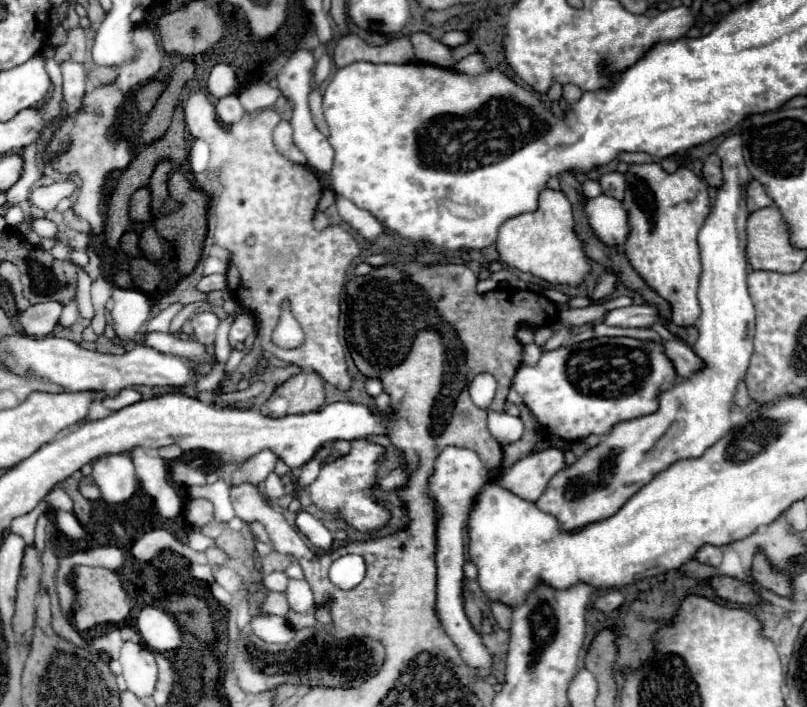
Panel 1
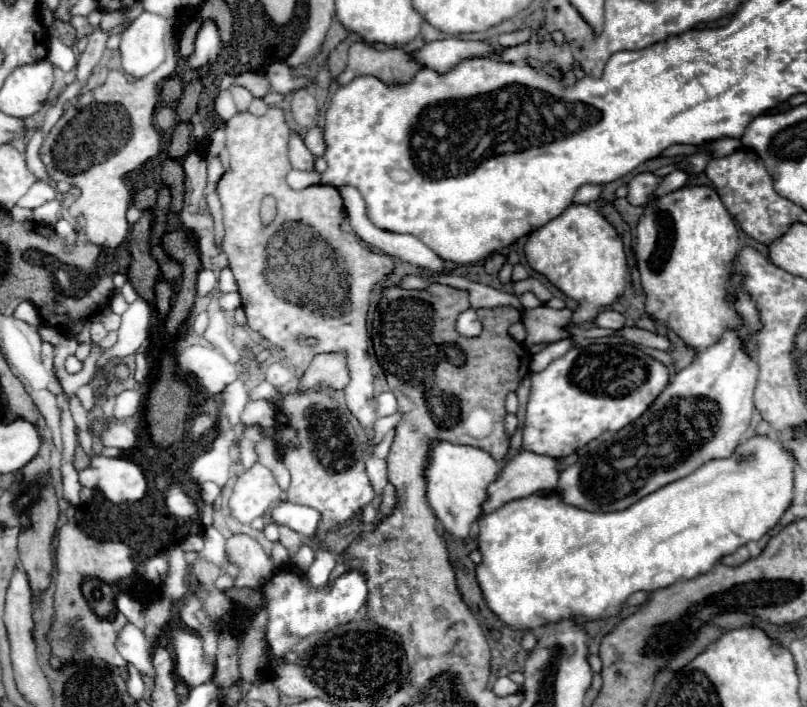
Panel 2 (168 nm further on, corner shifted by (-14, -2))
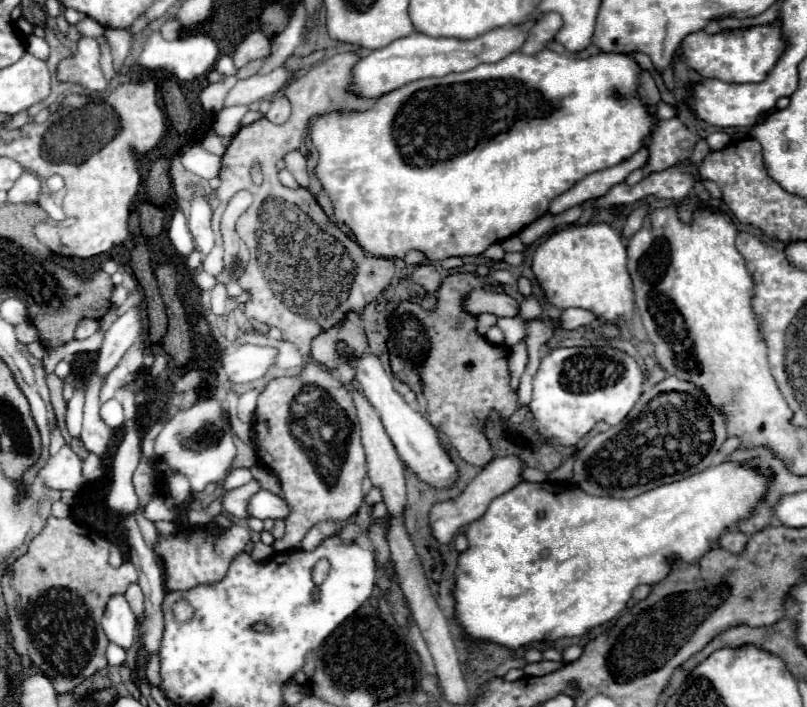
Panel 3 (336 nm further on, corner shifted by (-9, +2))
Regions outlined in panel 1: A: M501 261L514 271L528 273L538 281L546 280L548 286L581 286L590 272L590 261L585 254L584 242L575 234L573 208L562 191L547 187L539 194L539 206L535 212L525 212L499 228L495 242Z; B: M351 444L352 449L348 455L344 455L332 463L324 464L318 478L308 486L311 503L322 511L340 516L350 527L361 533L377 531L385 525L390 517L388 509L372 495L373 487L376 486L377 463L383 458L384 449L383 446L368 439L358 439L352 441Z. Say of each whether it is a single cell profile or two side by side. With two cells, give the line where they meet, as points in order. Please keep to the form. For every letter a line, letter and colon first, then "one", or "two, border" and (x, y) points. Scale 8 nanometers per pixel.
A: one
B: one

